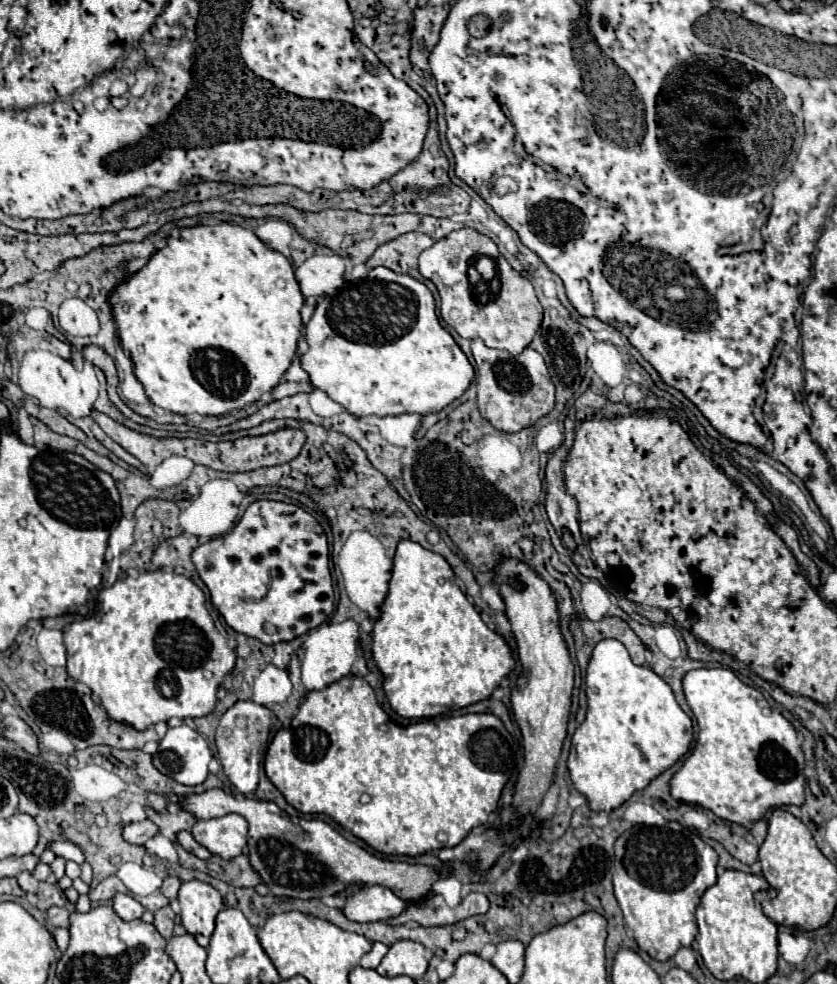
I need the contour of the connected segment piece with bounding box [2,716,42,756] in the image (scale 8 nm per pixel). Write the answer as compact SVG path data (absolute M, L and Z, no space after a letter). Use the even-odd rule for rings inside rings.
M2 716L2 726L4 726L4 736L8 740L14 740L18 742L28 754L34 754L34 756L40 756L40 746L38 746L38 736L32 732L32 728L16 718L16 716Z

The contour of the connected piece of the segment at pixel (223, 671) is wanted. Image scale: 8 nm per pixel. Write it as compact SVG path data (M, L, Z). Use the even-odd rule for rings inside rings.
M148 570L148 572L142 572L138 574L138 578L124 578L124 580L116 580L114 586L106 588L106 590L100 590L98 594L98 612L94 612L94 616L90 618L84 618L80 622L72 622L68 626L68 632L64 630L64 644L66 644L66 654L68 654L68 674L78 680L78 682L84 682L94 696L100 698L102 706L106 708L106 712L110 714L112 720L116 722L124 722L124 724L130 724L134 726L136 730L144 730L156 722L166 722L170 718L200 718L200 716L206 716L214 710L216 706L216 692L218 692L218 686L222 684L222 678L232 672L234 668L234 662L236 662L236 652L228 646L228 640L216 630L206 606L204 606L206 598L204 598L204 592L186 576L182 574L176 574L172 570ZM204 670L210 672L210 676L204 674Z

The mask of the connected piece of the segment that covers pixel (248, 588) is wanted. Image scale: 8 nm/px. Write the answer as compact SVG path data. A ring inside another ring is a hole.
M274 500L252 502L234 530L200 544L194 550L192 562L198 576L210 590L214 608L224 616L226 624L240 634L258 638L262 644L272 646L278 642L292 642L294 638L320 626L334 610L326 532L320 522L300 506Z

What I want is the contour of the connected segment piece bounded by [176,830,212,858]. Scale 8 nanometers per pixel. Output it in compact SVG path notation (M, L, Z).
M186 830L178 832L176 842L178 842L184 850L192 852L192 854L194 854L194 856L198 856L198 858L210 858L210 856L212 856L212 854L210 854L210 852L206 852L206 848L202 848L202 846L200 846L192 836L190 836L190 832L186 832Z

